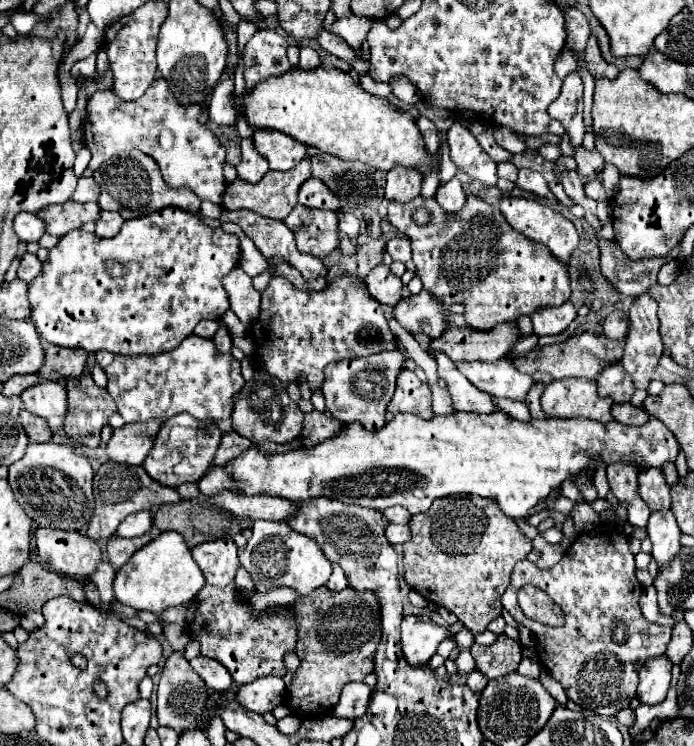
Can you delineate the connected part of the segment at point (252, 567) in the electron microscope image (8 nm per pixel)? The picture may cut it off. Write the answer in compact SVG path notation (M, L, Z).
M254 521L252 537L246 547L240 551L240 565L250 573L252 581L258 585L258 591L264 593L264 583L274 581L276 587L292 587L298 595L308 595L314 589L326 585L332 565L320 551L320 547L302 533L296 533L288 523L272 521Z

